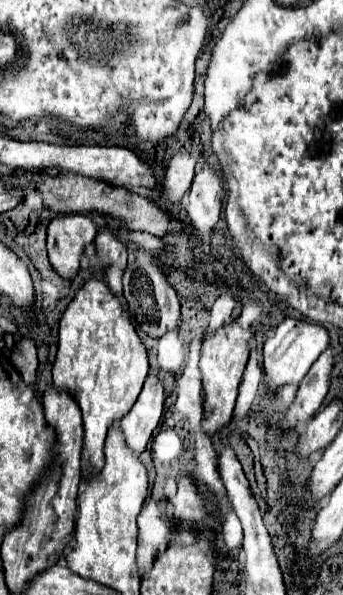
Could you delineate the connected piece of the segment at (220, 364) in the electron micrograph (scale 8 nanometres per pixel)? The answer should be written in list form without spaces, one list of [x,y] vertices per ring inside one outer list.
[[[236,319],[228,321],[216,331],[208,331],[202,339],[202,359],[200,359],[200,371],[202,371],[202,387],[204,387],[204,417],[202,417],[202,429],[206,435],[214,435],[220,427],[224,427],[232,419],[232,411],[238,397],[238,387],[242,381],[244,367],[248,363],[250,355],[250,339],[254,337],[254,329],[242,329]]]

